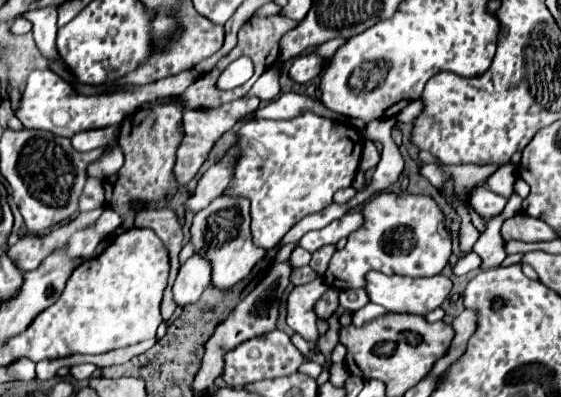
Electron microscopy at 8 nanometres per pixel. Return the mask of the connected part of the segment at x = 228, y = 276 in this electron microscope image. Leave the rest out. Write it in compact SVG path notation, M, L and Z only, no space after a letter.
M218 197L206 209L194 215L194 223L190 227L190 243L194 245L194 253L200 257L208 257L212 265L212 285L216 289L232 289L240 283L252 267L264 259L266 251L252 245L250 235L250 201L244 197Z

